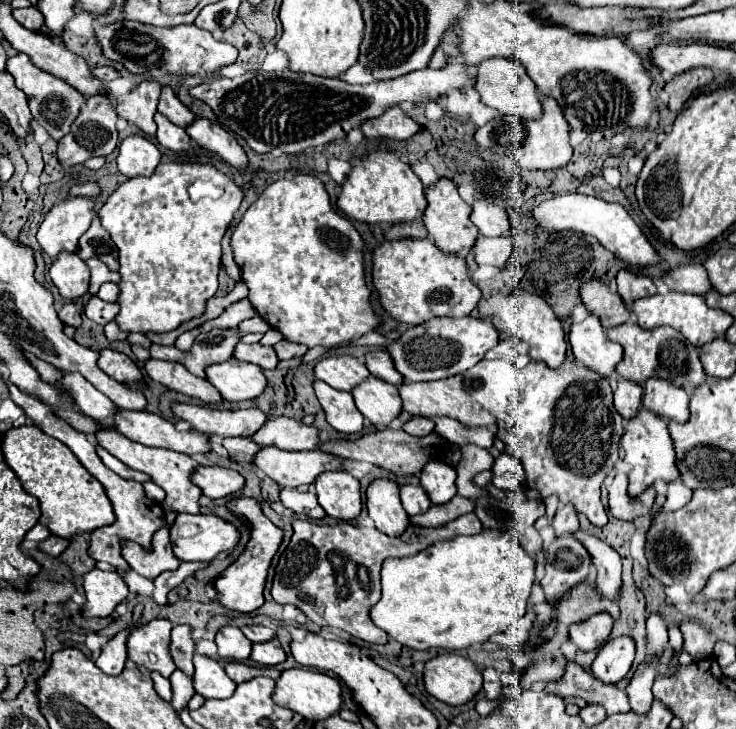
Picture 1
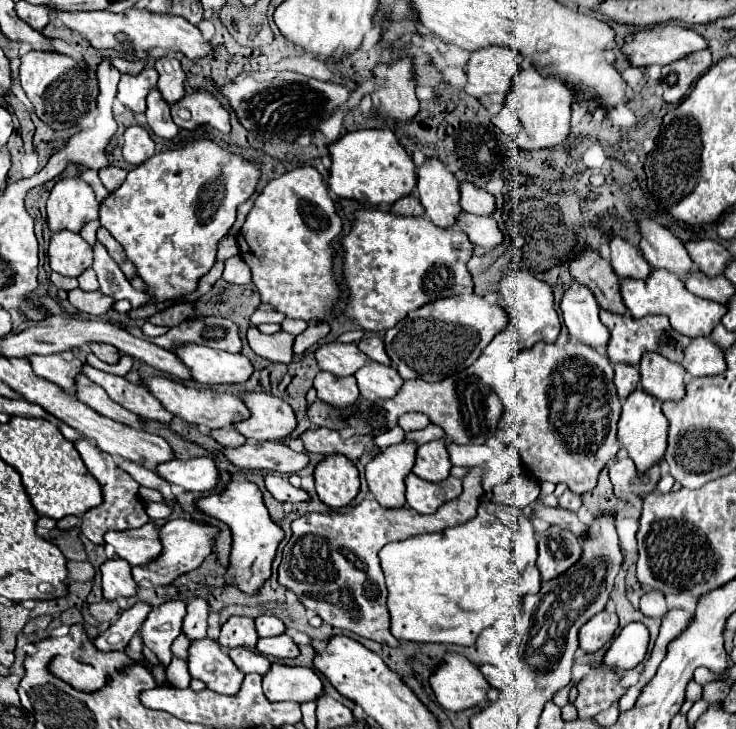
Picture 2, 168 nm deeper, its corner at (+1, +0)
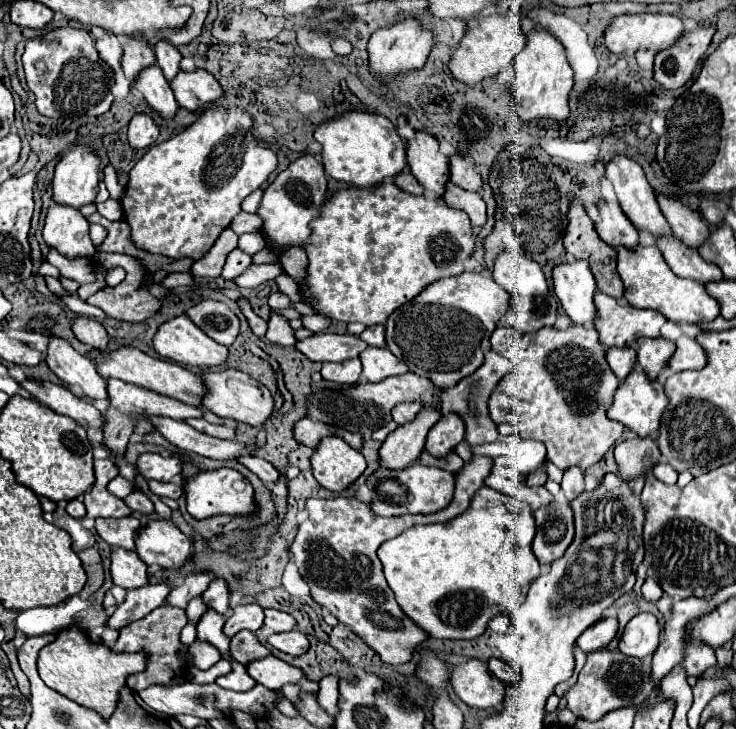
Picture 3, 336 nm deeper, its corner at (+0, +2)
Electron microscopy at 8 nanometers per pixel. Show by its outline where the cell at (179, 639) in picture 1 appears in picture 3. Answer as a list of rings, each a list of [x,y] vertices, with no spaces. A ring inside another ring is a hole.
[[[212,580],[202,594],[206,608],[212,608],[214,612],[218,612],[224,618],[228,618],[232,614],[230,606],[228,606],[228,598],[230,598],[230,592],[228,592],[224,580]]]

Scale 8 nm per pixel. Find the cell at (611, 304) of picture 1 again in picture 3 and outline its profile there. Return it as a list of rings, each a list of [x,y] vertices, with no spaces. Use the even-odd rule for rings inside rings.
[[[578,202],[570,204],[568,228],[566,228],[566,234],[564,234],[564,248],[566,248],[566,252],[572,258],[576,258],[576,260],[588,260],[590,272],[594,274],[600,292],[604,292],[604,294],[608,294],[608,296],[612,296],[616,300],[620,300],[624,296],[624,286],[622,286],[622,280],[620,280],[620,276],[616,272],[616,256],[618,256],[618,252],[612,250],[612,248],[608,248],[608,244],[604,244],[600,240],[600,236],[594,230],[592,220],[588,218],[586,210]]]

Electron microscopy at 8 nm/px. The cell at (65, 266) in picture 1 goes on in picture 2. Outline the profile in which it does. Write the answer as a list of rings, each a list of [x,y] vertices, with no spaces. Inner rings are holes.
[[[71,230],[53,232],[47,254],[49,254],[51,270],[73,278],[77,278],[93,262],[91,246],[81,238],[79,232],[71,232]]]

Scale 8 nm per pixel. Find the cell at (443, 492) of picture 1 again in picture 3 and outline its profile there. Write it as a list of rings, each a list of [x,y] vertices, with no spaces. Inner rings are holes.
[[[458,416],[440,418],[428,432],[424,450],[434,458],[444,458],[464,440],[464,422]]]

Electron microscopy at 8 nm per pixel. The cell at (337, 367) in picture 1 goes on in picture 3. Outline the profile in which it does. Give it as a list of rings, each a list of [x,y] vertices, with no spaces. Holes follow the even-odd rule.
[[[314,334],[306,340],[298,340],[296,348],[314,362],[346,362],[358,358],[368,346],[350,334]]]

